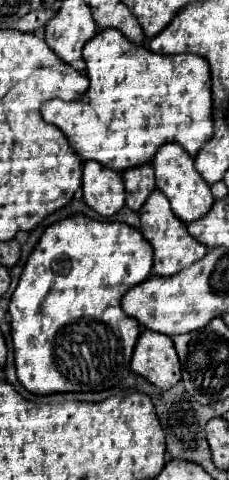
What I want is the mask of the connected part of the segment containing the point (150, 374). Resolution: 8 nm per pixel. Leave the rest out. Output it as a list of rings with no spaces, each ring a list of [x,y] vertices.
[[[144,329],[132,355],[132,369],[162,391],[174,387],[180,381],[180,361],[172,339]]]

